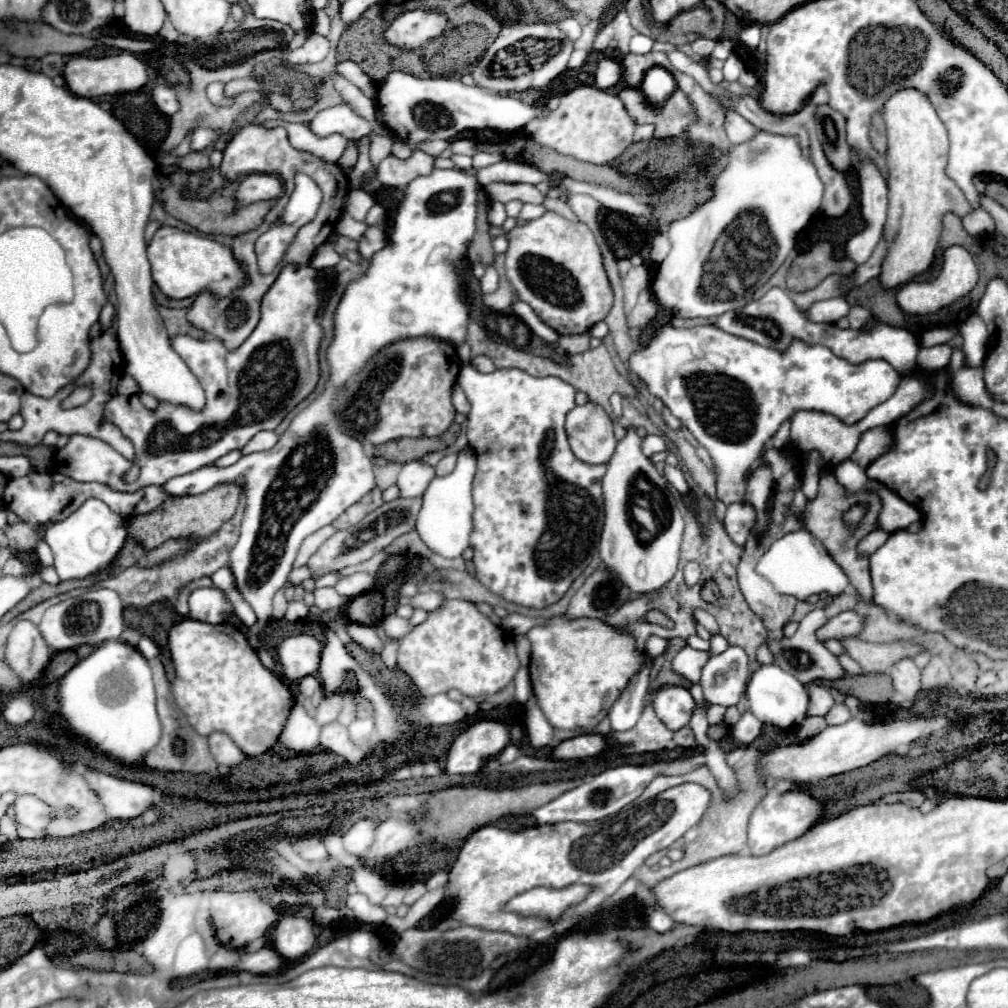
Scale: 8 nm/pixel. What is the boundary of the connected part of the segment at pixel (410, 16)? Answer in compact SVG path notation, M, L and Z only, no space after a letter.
M414 9L400 13L390 27L386 27L382 39L386 39L386 43L392 47L402 47L402 51L416 51L418 47L426 47L426 43L442 35L446 27L446 13Z

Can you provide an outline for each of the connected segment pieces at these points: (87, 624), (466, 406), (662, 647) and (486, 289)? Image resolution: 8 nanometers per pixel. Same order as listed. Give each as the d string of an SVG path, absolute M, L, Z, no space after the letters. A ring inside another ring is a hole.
M112 589L86 591L84 595L66 599L62 603L50 607L44 613L38 629L40 629L42 637L46 639L46 645L50 649L54 649L56 653L60 653L60 651L76 649L78 645L96 645L106 639L118 639L124 629L122 613L124 613L124 605L116 591L112 591Z
M454 385L454 389L452 389L452 403L454 403L454 407L456 407L458 413L468 415L468 411L470 411L470 403L468 403L464 391L462 391L458 385Z
M650 637L648 643L646 643L646 653L648 653L650 657L660 657L660 655L664 655L664 653L668 651L668 645L670 645L668 639Z
M488 267L484 277L480 279L480 285L482 285L482 293L488 295L488 293L494 293L498 289L498 273L494 267Z

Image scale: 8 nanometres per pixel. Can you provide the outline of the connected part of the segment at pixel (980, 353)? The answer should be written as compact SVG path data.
M974 313L970 315L962 327L960 327L960 335L964 339L962 343L962 353L964 353L964 361L966 367L980 367L984 357L986 357L986 343L988 343L988 331L986 325L982 323L982 319Z

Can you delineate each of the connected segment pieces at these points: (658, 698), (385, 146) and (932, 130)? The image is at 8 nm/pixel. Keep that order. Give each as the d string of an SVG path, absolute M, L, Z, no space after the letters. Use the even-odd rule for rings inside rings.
M668 685L652 695L652 705L656 709L656 715L666 723L666 727L678 731L690 723L696 701L688 689Z
M376 131L368 133L368 139L370 139L370 159L374 163L374 167L390 153L392 149L392 139L386 137L386 135L380 135Z
M896 91L882 107L888 149L884 153L888 169L888 219L882 237L890 239L890 251L878 281L884 289L900 287L932 267L944 213L966 217L972 207L958 185L946 175L948 135L938 119L934 105L920 91Z

